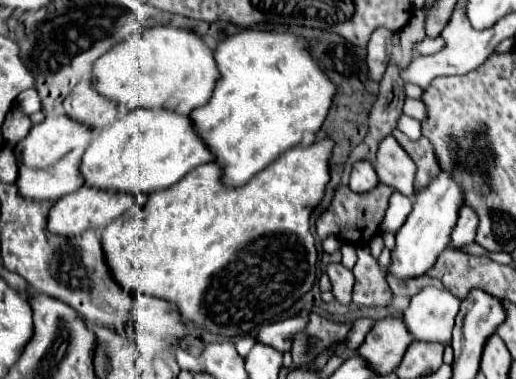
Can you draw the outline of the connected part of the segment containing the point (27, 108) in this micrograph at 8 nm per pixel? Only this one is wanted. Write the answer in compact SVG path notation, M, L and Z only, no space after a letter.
M25 90L21 92L21 96L17 98L17 108L23 112L23 114L33 114L37 110L41 110L41 102L39 102L39 96L37 96L37 90Z

